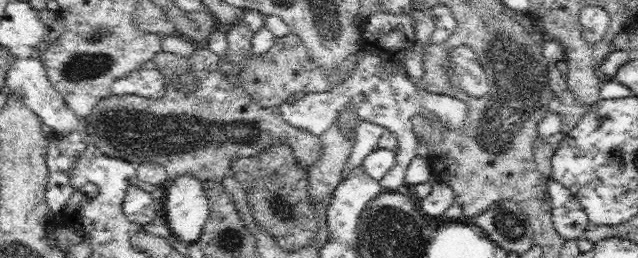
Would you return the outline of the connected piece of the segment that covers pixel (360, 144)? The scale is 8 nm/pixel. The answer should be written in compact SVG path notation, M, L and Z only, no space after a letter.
M359 120L354 129L353 150L342 173L343 181L350 177L352 169L361 165L370 153L380 149L377 144L385 130L387 130L387 128L376 125L376 123Z

